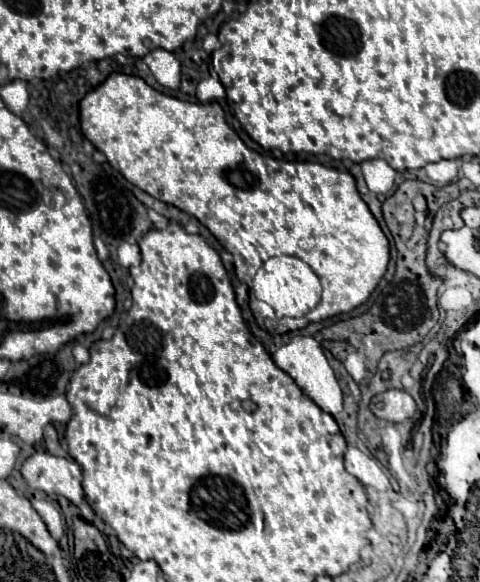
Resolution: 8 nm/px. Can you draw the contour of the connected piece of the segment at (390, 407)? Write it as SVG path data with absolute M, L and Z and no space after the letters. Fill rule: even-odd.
M386 390L376 394L370 402L370 410L388 422L406 422L416 412L416 402L402 390Z

